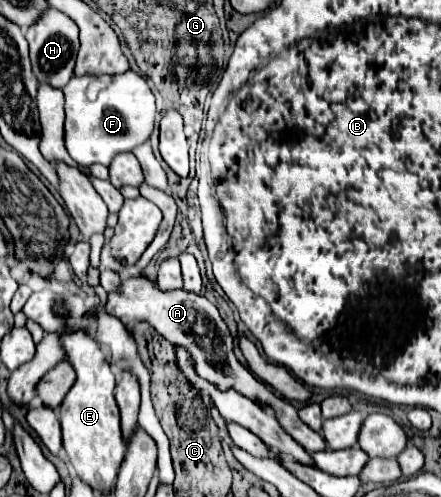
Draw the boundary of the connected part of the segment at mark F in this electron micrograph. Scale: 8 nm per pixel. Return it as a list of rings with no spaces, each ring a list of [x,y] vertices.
[[[128,69],[120,75],[104,75],[98,97],[90,101],[86,97],[86,87],[98,77],[72,77],[70,83],[62,89],[66,97],[66,149],[70,157],[90,167],[94,163],[110,165],[118,153],[130,153],[134,147],[146,143],[154,129],[156,103],[146,79]]]

